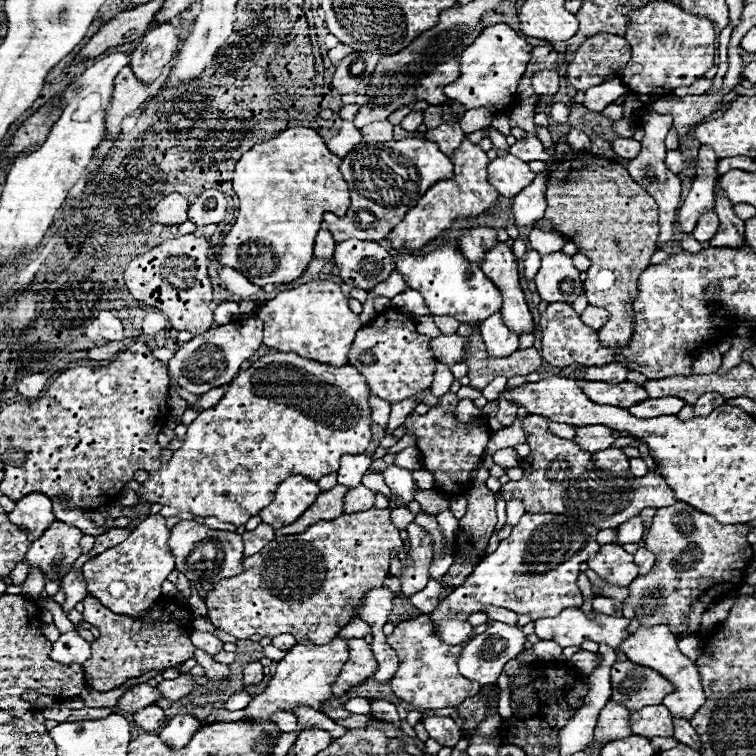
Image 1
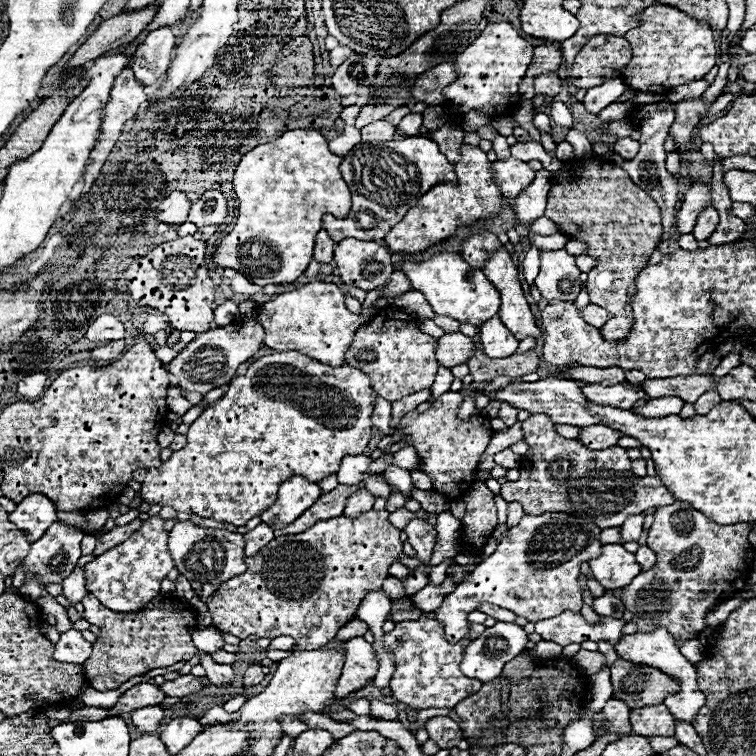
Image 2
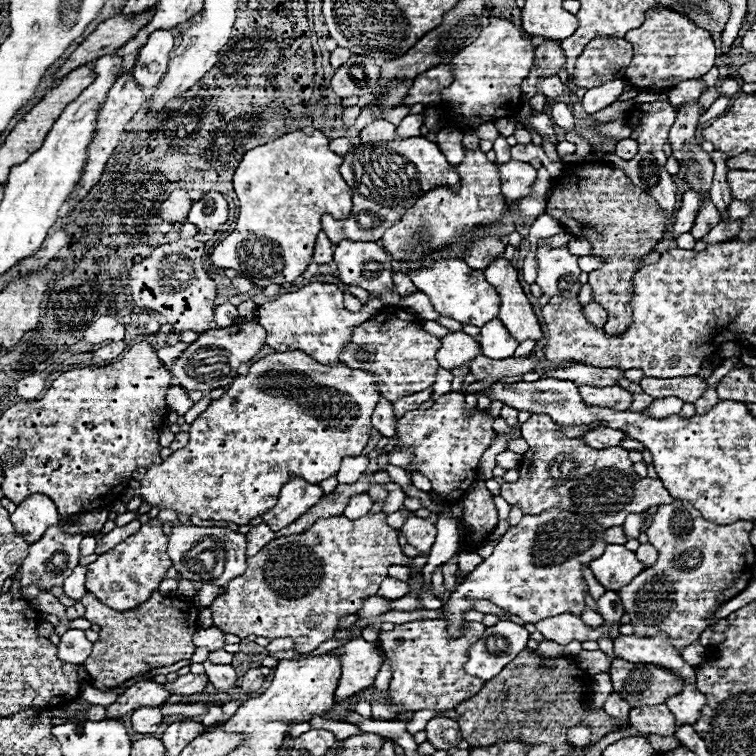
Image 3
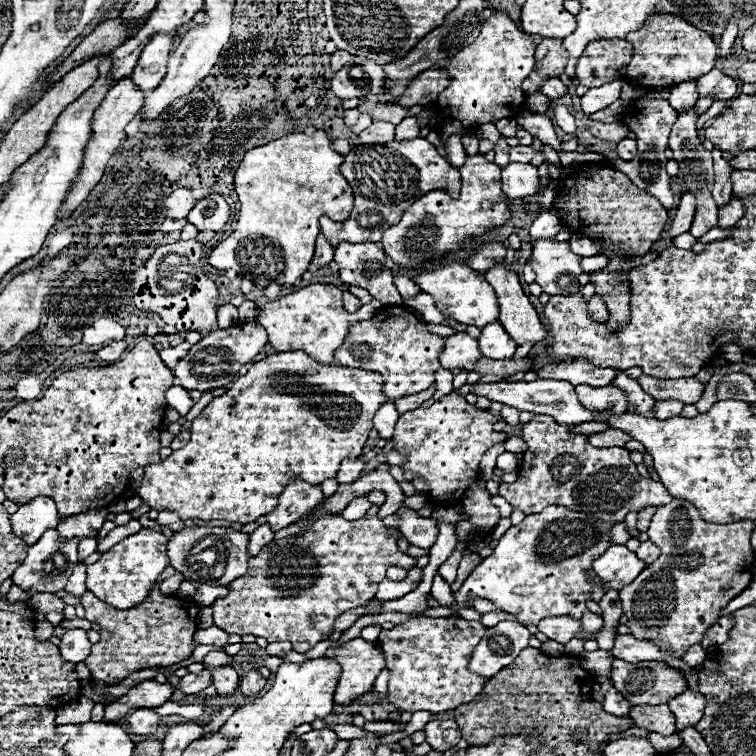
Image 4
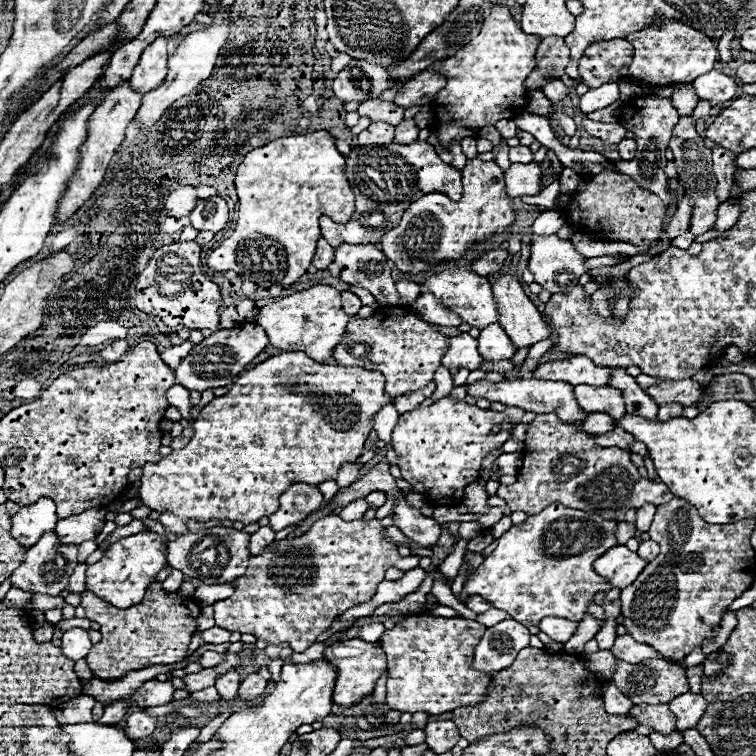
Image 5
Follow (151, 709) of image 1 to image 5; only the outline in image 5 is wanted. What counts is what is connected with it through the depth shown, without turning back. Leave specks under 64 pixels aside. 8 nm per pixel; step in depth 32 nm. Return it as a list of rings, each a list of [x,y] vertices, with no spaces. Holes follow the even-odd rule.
[[[138,710],[126,718],[124,732],[126,736],[130,736],[130,740],[134,740],[134,738],[150,736],[156,730],[156,726],[158,726],[158,718],[146,714],[144,710]]]

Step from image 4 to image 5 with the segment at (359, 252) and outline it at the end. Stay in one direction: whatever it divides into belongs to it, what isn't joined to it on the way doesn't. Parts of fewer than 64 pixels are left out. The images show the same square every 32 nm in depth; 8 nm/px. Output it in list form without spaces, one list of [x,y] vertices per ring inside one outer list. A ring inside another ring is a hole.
[[[340,244],[334,252],[334,262],[340,266],[340,280],[346,284],[358,284],[358,288],[366,288],[382,306],[398,306],[400,296],[396,292],[392,280],[392,264],[384,256],[378,244]]]

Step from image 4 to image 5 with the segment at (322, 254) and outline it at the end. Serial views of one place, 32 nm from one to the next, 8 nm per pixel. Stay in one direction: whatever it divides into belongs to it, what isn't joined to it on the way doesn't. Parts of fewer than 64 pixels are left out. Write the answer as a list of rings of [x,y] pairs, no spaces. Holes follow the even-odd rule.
[[[320,236],[312,264],[314,264],[318,270],[324,270],[324,268],[328,268],[328,266],[332,264],[332,258],[334,258],[334,248],[332,248],[326,240],[322,240],[322,236]]]

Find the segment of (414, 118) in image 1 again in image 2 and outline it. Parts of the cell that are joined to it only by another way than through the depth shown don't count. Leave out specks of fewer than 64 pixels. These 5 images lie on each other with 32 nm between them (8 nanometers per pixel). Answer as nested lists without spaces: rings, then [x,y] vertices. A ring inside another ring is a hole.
[[[408,114],[398,126],[406,136],[418,136],[418,128],[422,126],[422,114]]]

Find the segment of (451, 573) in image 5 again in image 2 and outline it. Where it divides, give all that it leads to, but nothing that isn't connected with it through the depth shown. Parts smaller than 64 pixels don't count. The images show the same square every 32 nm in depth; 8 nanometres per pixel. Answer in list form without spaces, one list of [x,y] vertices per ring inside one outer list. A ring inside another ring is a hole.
[[[453,559],[452,564],[447,568],[446,579],[442,584],[430,582],[422,592],[416,592],[416,594],[412,596],[412,602],[414,602],[414,606],[416,606],[418,610],[422,610],[422,612],[434,612],[434,610],[442,604],[442,600],[446,598],[446,595],[455,590],[456,585],[452,578],[450,578],[450,572],[454,564],[455,560]]]

